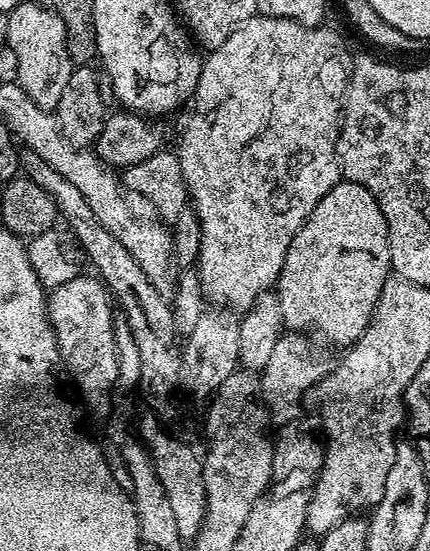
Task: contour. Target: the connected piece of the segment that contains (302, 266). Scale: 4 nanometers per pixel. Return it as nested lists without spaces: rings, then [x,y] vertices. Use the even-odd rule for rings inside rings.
[[[342,179],[323,195],[323,199],[319,199],[315,211],[311,211],[305,225],[295,239],[291,239],[287,259],[275,286],[282,326],[297,335],[304,334],[304,329],[314,329],[329,345],[353,345],[363,331],[367,331],[379,291],[383,291],[383,283],[390,276],[387,219],[383,219],[383,211],[379,211],[379,203],[375,203],[375,195],[371,195],[367,187]]]

